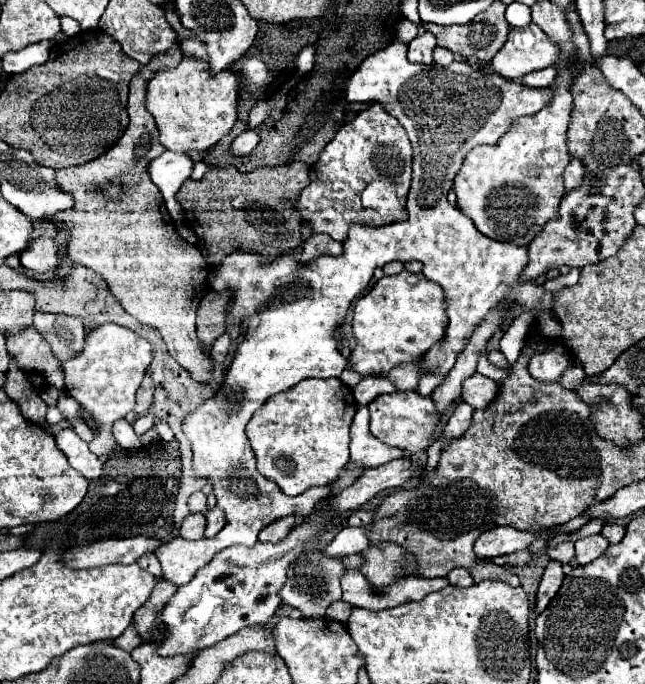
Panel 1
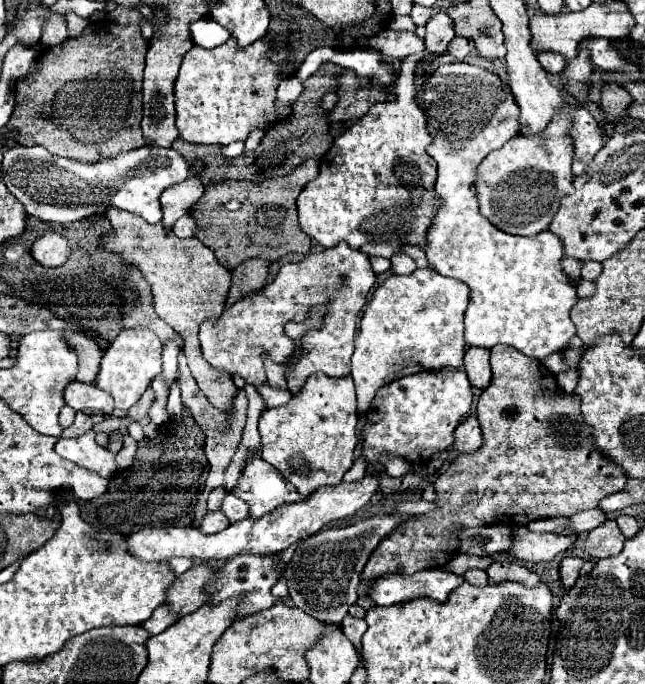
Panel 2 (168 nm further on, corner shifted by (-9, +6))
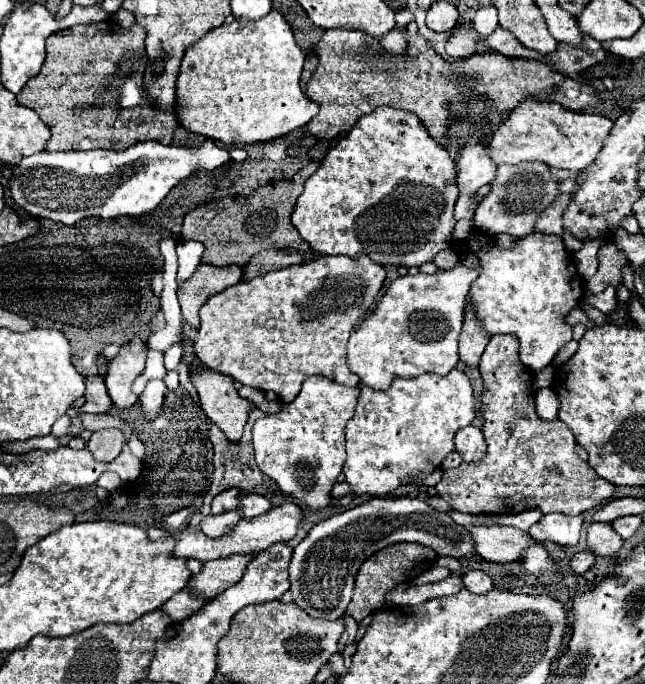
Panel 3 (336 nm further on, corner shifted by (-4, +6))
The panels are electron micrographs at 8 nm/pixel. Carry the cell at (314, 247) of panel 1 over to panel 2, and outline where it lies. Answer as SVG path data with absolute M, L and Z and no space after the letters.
M339 243L331 249L325 249L321 253L311 253L307 255L301 263L293 263L293 265L283 265L277 273L277 277L263 287L263 291L257 291L255 295L243 297L241 301L237 301L231 309L223 311L223 315L219 317L217 323L203 323L201 331L199 331L199 339L201 339L201 349L205 359L221 369L227 371L231 375L241 375L247 383L251 385L259 385L265 383L265 371L263 371L263 361L261 361L261 353L267 353L273 361L283 363L289 359L289 355L293 355L295 347L293 341L283 333L283 325L287 321L301 321L307 317L309 307L315 307L319 303L331 301L333 307L327 311L325 315L325 327L321 331L309 331L303 339L303 351L305 355L301 355L293 369L287 373L287 385L291 389L291 393L299 391L299 387L307 381L307 377L311 373L325 373L331 377L343 377L351 373L351 355L355 349L355 329L357 329L357 315L361 313L365 301L367 301L367 293L375 283L375 273L371 269L369 257L363 255L361 251L351 249L347 243Z

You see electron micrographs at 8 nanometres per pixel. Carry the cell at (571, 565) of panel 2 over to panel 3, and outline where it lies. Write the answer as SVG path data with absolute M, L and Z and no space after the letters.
M590 549L578 551L578 553L570 559L570 569L572 569L574 573L578 573L578 575L584 575L584 573L594 565L594 561L596 561L596 555L594 555Z

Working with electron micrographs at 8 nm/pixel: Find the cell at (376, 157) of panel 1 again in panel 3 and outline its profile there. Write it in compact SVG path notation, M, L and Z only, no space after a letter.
M382 107L374 113L358 119L358 123L352 127L352 131L346 137L342 137L336 147L332 147L328 151L328 155L324 157L318 171L306 181L304 193L296 201L296 207L294 207L294 213L292 213L292 223L298 229L298 233L302 235L302 239L308 241L310 247L316 253L322 253L322 255L348 255L348 257L368 255L372 261L376 261L380 265L420 267L420 265L432 261L442 249L450 247L450 235L452 235L452 229L456 225L456 221L454 221L454 203L458 199L458 187L456 187L454 181L456 181L454 159L448 155L448 151L444 147L438 147L438 143L434 143L434 139L430 139L430 135L426 135L426 129L422 127L420 119L416 115L410 115L410 111Z

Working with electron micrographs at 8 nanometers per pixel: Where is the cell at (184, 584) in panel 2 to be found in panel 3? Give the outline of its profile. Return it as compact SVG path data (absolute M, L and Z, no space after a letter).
M234 553L224 559L206 561L202 571L192 577L188 587L194 587L200 595L206 595L208 599L212 599L242 579L246 565L250 563L252 557L254 557L254 553L250 553L250 555Z

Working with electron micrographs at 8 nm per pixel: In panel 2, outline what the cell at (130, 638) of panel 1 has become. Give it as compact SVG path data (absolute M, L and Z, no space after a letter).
M159 605L159 607L153 611L151 619L147 619L147 623L141 623L141 627L143 627L149 635L159 635L159 633L163 633L169 625L173 625L175 621L177 621L177 617L175 617L173 613L169 613L167 605Z

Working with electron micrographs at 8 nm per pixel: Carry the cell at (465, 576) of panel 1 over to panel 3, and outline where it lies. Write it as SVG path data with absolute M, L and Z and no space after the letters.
M470 571L470 573L466 573L464 575L464 587L470 593L476 593L476 595L482 595L482 593L488 593L488 591L494 589L492 579L484 571Z

